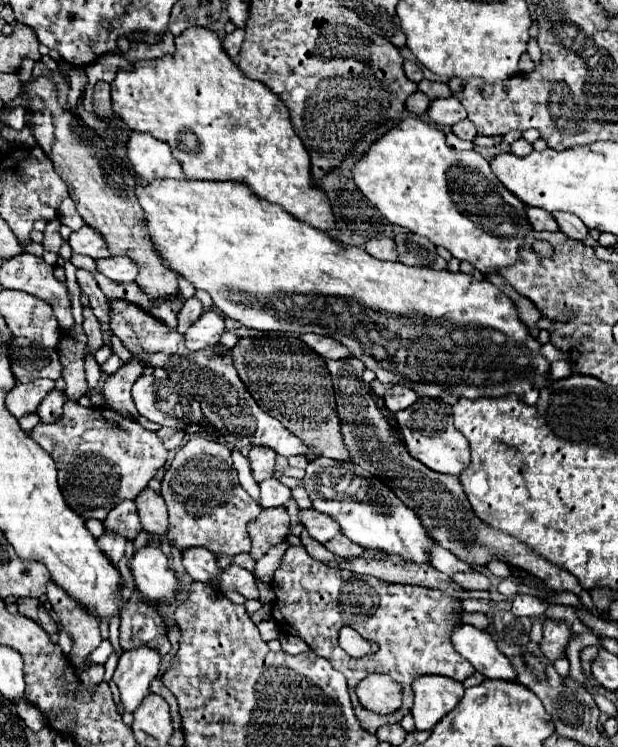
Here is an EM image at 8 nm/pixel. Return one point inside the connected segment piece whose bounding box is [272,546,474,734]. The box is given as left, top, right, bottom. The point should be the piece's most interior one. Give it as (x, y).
(411, 625)

